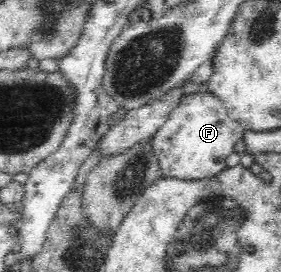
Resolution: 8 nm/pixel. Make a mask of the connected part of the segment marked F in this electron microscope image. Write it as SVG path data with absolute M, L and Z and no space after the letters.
M194 93L182 96L165 123L152 137L154 153L160 163L162 177L202 180L218 174L226 167L227 157L235 151L244 129L228 116L225 104L214 94Z

